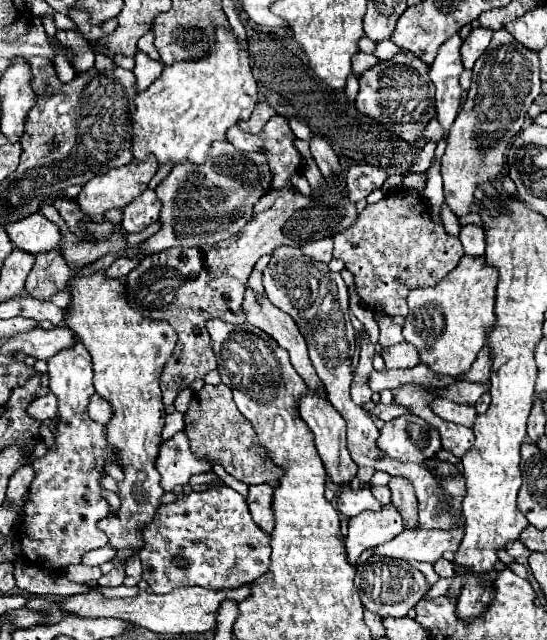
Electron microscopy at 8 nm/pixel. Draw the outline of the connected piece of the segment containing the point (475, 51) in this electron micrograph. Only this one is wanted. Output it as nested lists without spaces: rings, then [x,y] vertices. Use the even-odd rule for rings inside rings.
[[[473,28],[471,34],[467,36],[467,40],[461,46],[461,56],[463,56],[463,64],[465,68],[473,68],[475,60],[487,50],[489,42],[491,42],[491,30],[487,28]]]

